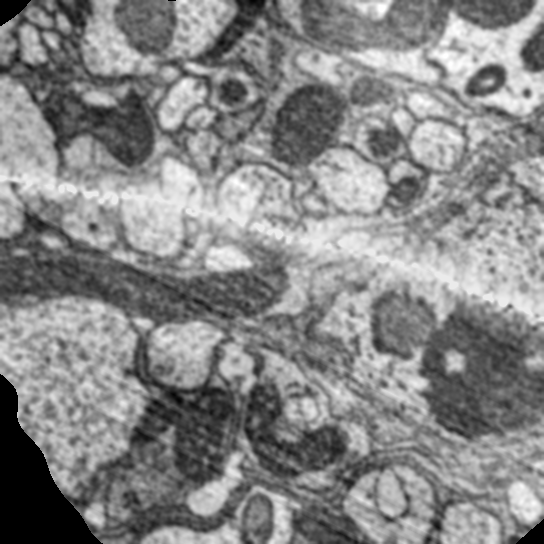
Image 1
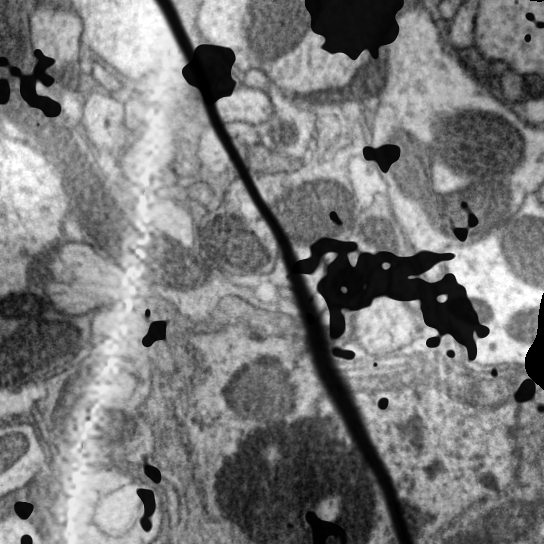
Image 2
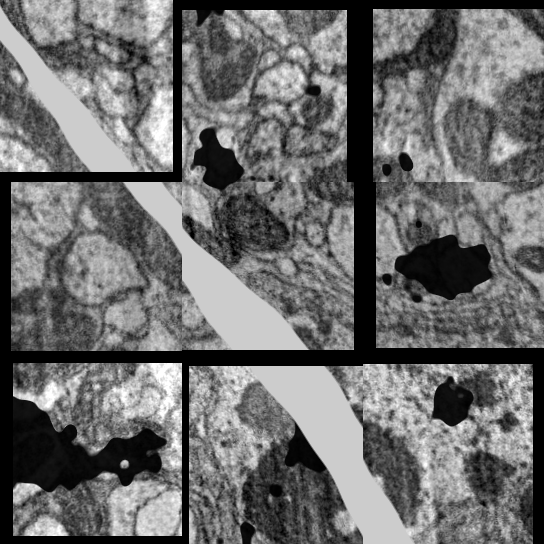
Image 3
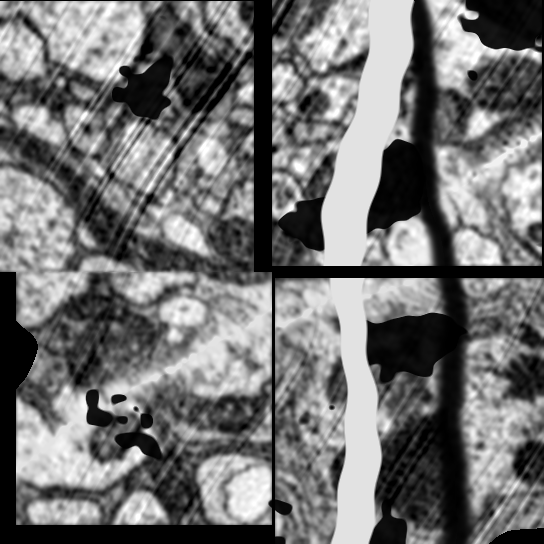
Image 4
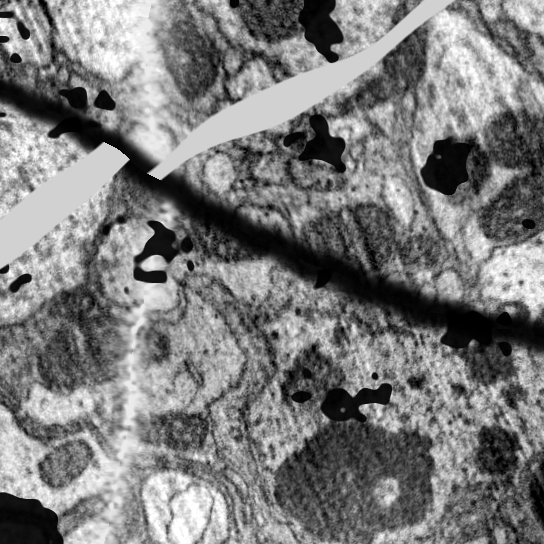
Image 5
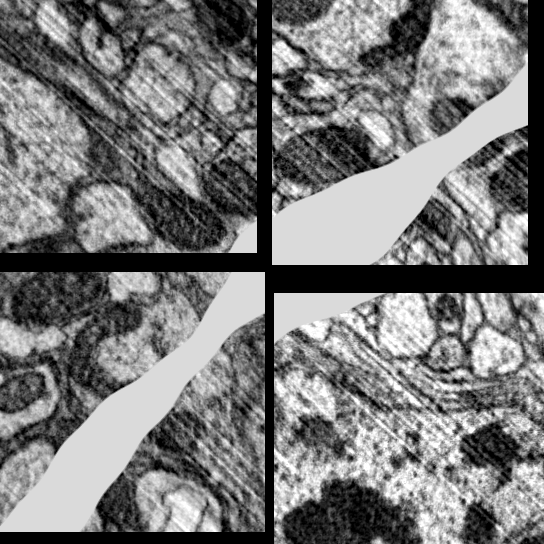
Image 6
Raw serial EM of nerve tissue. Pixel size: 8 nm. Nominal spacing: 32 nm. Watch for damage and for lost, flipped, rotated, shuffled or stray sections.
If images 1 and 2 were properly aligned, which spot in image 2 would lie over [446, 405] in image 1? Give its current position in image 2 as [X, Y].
[231, 480]

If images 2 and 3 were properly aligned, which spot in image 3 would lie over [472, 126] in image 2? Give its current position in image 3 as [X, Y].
[535, 86]

